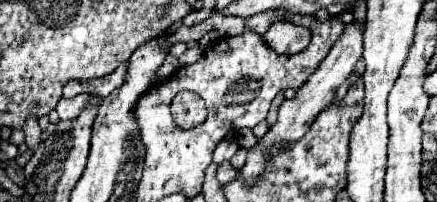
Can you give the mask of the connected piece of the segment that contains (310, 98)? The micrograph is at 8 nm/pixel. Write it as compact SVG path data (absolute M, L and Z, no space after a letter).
M349 23L343 31L343 35L339 37L339 41L333 45L333 49L329 51L329 55L323 59L323 63L317 67L317 71L311 75L311 79L301 85L297 89L297 97L295 99L285 99L279 107L279 119L277 123L265 133L263 141L259 147L253 147L247 155L247 163L245 167L241 169L245 181L251 185L259 173L263 173L263 167L265 167L265 161L267 161L267 147L273 145L273 141L279 141L279 143L289 143L289 141L297 141L301 139L307 129L311 127L311 123L315 121L315 117L335 99L335 93L337 93L337 87L349 77L349 73L353 71L355 63L361 59L361 27L357 27L355 23Z

